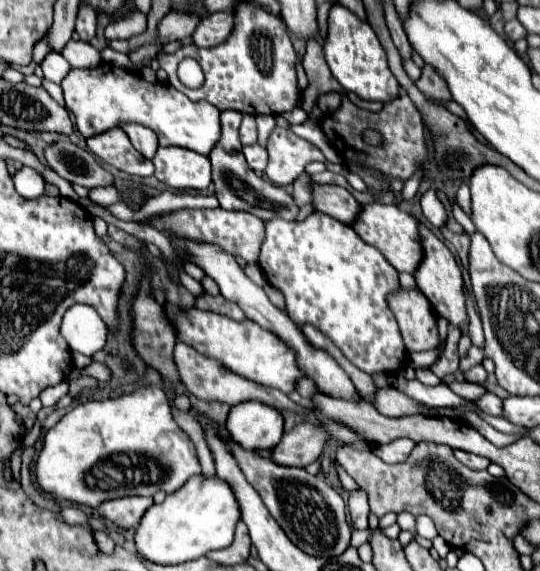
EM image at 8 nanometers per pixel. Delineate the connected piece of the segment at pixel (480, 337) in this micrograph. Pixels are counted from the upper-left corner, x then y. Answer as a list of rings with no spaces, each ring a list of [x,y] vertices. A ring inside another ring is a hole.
[[[466,290],[466,309],[470,320],[469,333],[471,342],[474,345],[484,345],[485,337],[483,326],[481,324],[482,322],[473,301],[471,292],[468,292],[468,290]]]

